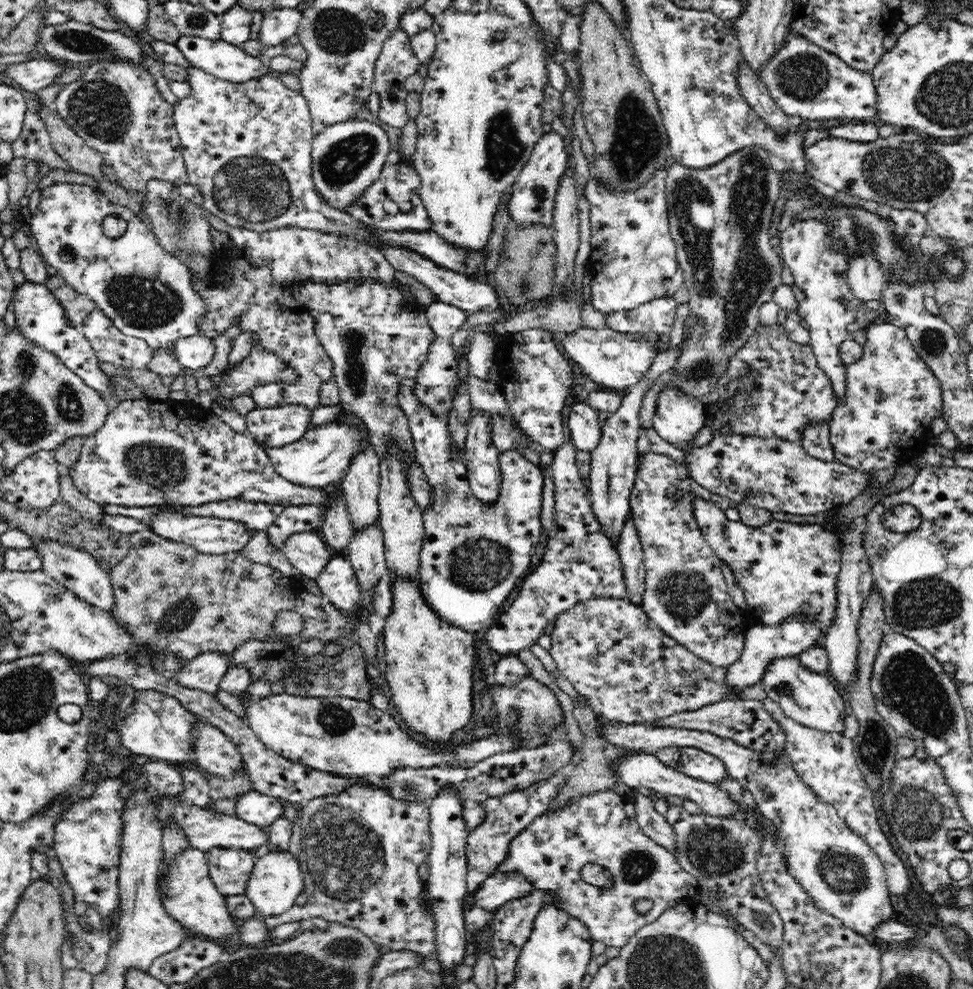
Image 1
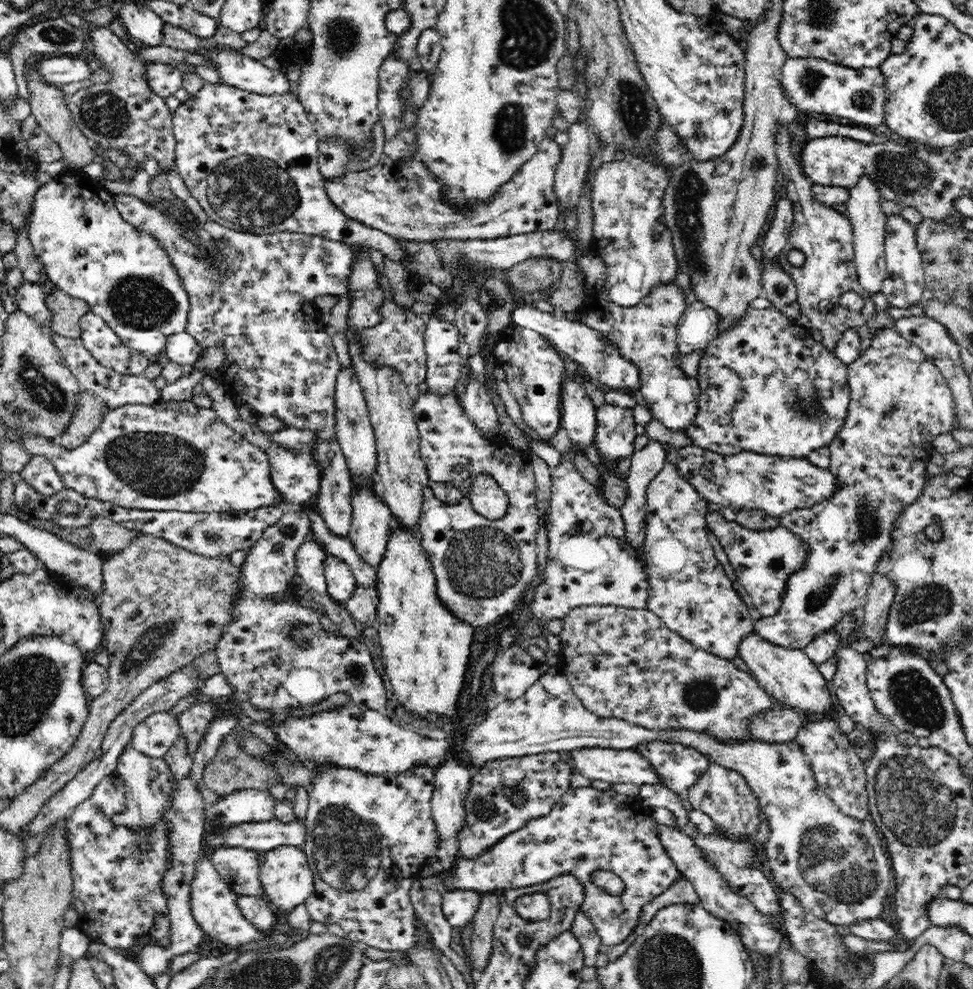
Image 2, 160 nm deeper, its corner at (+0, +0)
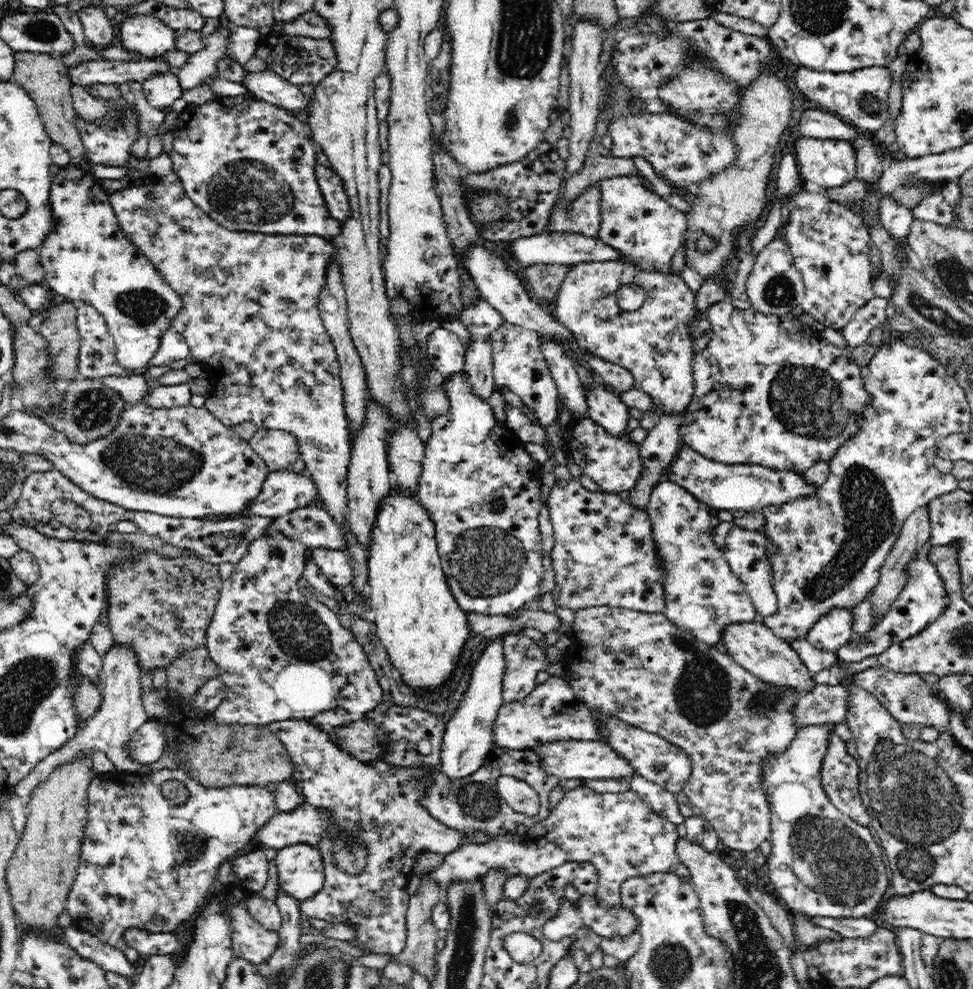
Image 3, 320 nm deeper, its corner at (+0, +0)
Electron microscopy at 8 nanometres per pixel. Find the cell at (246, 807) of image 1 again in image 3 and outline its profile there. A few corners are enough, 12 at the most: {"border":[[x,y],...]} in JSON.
{"border":[[184,769],[88,786],[65,909],[122,951],[209,902],[279,810]]}

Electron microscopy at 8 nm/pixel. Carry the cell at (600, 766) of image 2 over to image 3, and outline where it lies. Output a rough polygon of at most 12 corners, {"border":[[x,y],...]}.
{"border":[[601,740],[533,750],[560,779],[628,779],[637,773]]}

